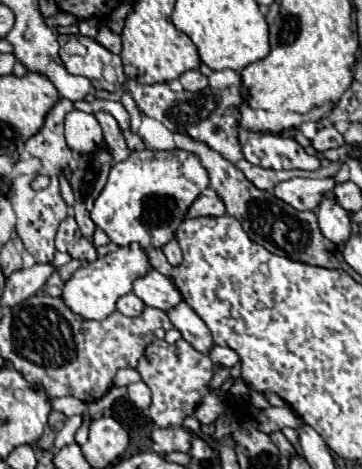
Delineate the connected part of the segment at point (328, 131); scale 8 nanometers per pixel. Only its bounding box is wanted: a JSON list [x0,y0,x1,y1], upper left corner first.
[311,125,345,151]

